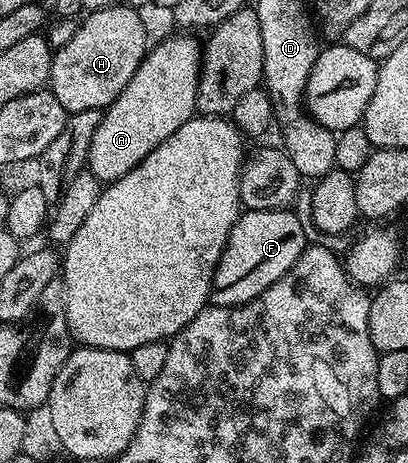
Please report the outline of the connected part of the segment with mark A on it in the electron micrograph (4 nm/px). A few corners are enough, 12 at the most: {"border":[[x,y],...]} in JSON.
{"border":[[204,46],[147,49],[92,132],[86,166],[120,180],[195,117]]}

